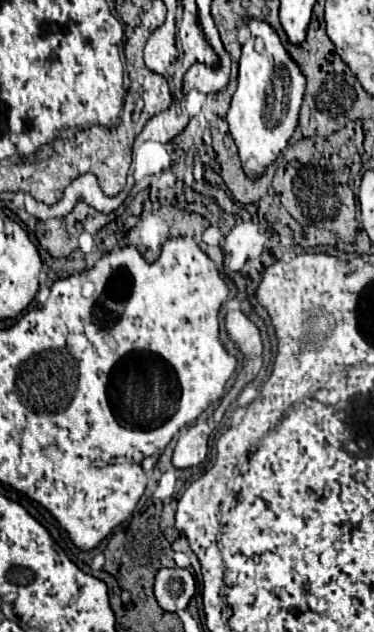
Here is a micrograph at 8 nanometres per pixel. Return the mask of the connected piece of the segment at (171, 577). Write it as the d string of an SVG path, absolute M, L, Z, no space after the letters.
M159 569L155 575L153 593L165 611L175 613L189 605L189 599L195 593L195 579L189 569Z

